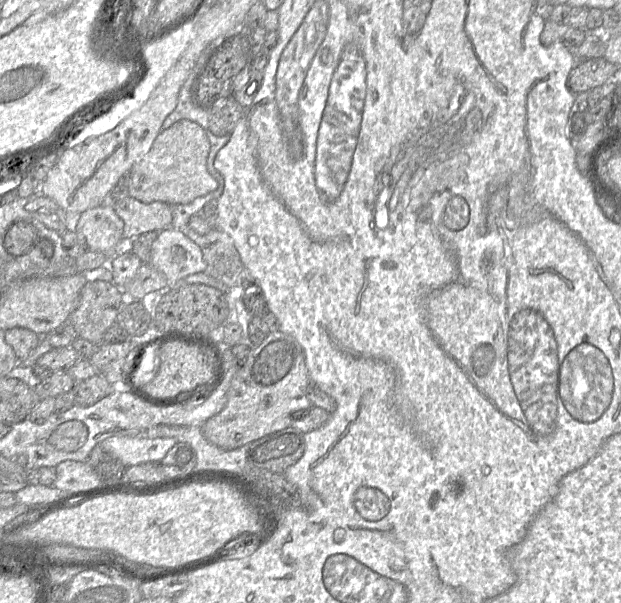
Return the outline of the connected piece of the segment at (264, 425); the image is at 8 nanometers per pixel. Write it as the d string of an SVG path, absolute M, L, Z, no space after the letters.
M280 330L269 332L250 352L245 365L235 372L226 405L203 424L202 433L215 446L232 450L288 428L295 418L313 407L308 397L310 385L301 345Z

